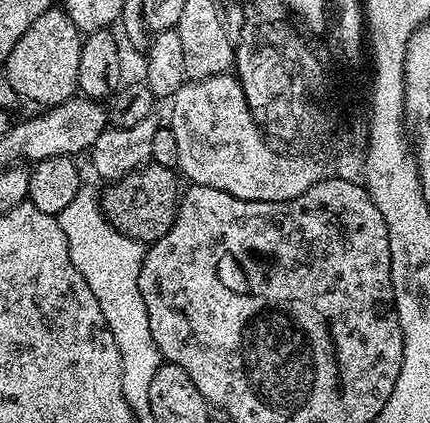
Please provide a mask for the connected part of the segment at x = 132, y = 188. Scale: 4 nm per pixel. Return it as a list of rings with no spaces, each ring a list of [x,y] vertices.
[[[148,164],[120,177],[118,181],[106,184],[100,194],[101,212],[123,235],[142,243],[157,241],[175,223],[177,203],[181,199],[182,186],[177,186],[178,174],[162,165]]]

